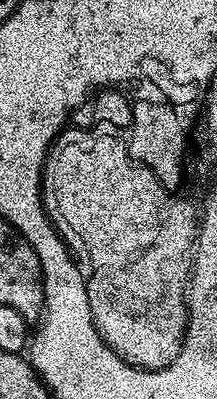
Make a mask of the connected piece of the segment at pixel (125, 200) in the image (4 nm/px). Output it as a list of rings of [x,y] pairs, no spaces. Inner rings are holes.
[[[101,123],[98,129],[66,128],[58,136],[46,160],[41,179],[41,196],[45,203],[45,212],[57,228],[62,239],[74,254],[86,253],[89,256],[87,265],[88,306],[91,307],[92,319],[96,330],[104,342],[127,364],[143,370],[159,370],[167,368],[178,357],[185,341],[185,331],[188,325],[187,290],[189,278],[193,272],[193,255],[197,247],[199,232],[199,209],[191,200],[188,205],[181,205],[181,195],[176,195],[161,185],[147,165],[138,163],[130,153],[129,146],[122,130],[113,123]]]

